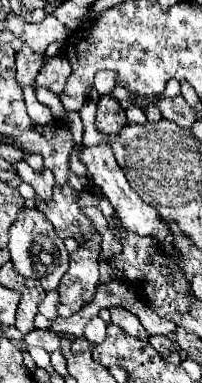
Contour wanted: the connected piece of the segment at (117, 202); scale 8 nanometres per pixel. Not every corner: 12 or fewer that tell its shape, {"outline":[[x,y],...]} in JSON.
{"outline":[[107,144],[79,152],[121,224],[155,236],[171,258],[173,236],[129,186]]}

